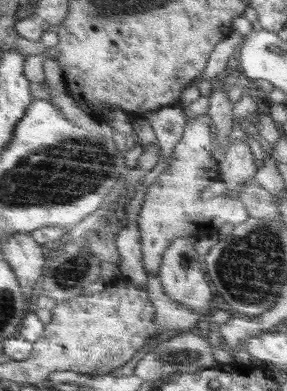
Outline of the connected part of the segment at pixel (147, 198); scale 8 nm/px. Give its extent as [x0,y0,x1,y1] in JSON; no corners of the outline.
[137,115,250,275]

